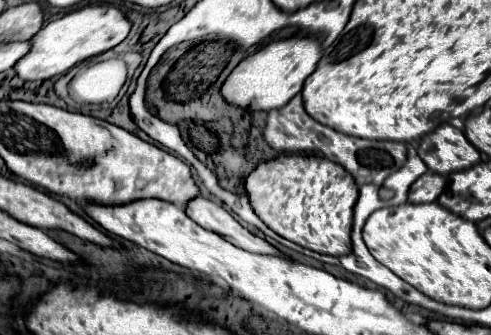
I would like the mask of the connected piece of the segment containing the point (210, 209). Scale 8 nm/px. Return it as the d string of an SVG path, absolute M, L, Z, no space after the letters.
M204 197L192 199L186 207L186 213L200 227L218 233L220 237L224 237L226 241L230 241L236 247L242 247L242 249L246 249L250 253L258 253L258 255L274 255L274 257L288 259L288 255L278 251L266 239L244 229L224 207L220 207L218 203L210 201L210 199L204 199Z

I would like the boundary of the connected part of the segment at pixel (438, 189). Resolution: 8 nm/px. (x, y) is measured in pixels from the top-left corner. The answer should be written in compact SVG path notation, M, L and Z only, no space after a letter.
M428 171L422 175L414 187L410 187L410 203L430 203L436 201L446 187L446 177Z

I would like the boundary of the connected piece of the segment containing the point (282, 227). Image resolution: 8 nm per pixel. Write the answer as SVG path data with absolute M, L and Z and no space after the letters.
M280 155L260 163L246 177L246 191L254 211L280 237L336 257L352 251L350 231L358 187L342 165L316 155Z

